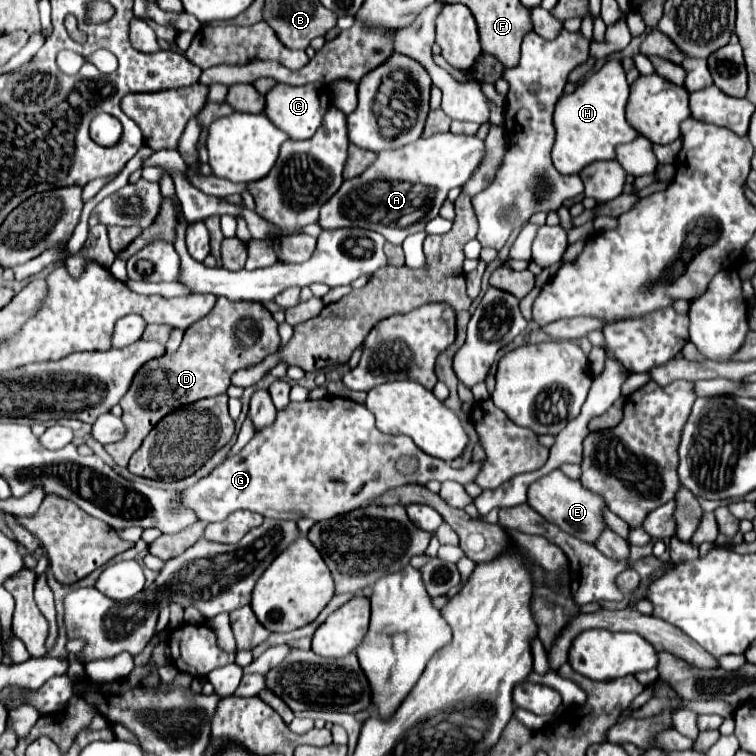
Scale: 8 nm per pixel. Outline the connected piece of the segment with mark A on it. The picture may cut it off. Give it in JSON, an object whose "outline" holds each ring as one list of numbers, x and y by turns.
{"outline":[[451,132,419,138,403,148,379,152,375,162,357,178,345,180,331,200,321,208,319,224,327,228,367,228,379,232,387,242,401,246,403,240,439,214,451,188,463,186,485,154,483,140,477,136,457,136]]}

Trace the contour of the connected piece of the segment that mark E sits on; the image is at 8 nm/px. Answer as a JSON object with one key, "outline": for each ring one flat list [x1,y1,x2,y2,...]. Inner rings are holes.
{"outline":[[553,470,547,476,535,480,529,486,529,500,527,504,539,512,547,522,557,524,563,532,577,536,583,542,595,544,597,538,601,536,601,532,607,528,605,518,603,518,603,508,605,508,605,500,599,494,593,494,591,490,583,488,583,484,579,480,571,480,569,476,565,476,561,470]]}

